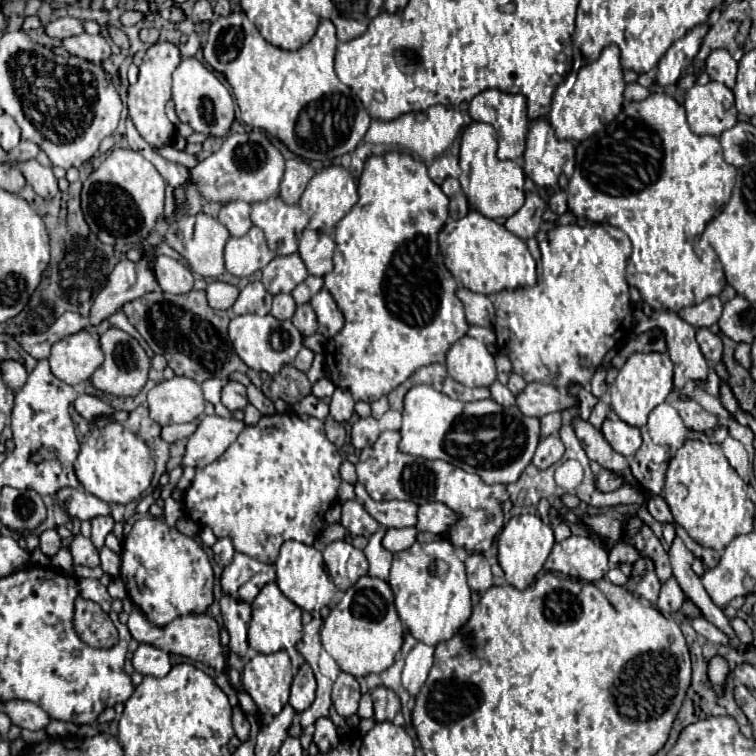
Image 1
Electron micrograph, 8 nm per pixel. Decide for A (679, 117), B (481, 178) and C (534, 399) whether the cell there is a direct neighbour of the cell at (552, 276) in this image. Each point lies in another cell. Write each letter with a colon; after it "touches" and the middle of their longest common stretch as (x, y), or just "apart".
A: touches (629, 240)
B: apart
C: touches (545, 384)

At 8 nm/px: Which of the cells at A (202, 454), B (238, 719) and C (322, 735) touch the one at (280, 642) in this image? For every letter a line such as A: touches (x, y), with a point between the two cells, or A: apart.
A: apart
B: apart
C: apart

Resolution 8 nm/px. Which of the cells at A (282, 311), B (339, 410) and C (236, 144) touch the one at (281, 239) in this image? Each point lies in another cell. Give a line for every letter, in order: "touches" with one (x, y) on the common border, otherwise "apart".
A: apart
B: apart
C: touches (264, 200)

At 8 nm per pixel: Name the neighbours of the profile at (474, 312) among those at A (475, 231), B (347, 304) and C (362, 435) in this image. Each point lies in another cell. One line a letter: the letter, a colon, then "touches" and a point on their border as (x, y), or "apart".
A: touches (473, 290)
B: touches (462, 306)
C: apart

